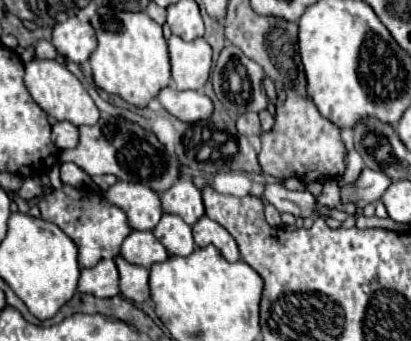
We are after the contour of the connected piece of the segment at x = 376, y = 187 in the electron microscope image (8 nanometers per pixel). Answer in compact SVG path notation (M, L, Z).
M365 168L353 186L347 186L347 188L340 190L341 196L345 202L365 206L369 202L379 200L391 182L393 180L389 176L383 176L383 172L375 172L371 168Z

